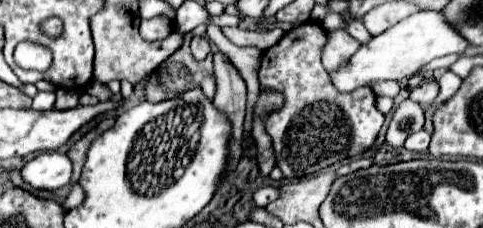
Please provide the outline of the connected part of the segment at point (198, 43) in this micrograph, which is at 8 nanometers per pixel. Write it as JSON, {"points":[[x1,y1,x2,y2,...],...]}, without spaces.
{"points":[[194,37,190,47,192,47,194,59,206,59,210,53,210,41,206,37]]}

